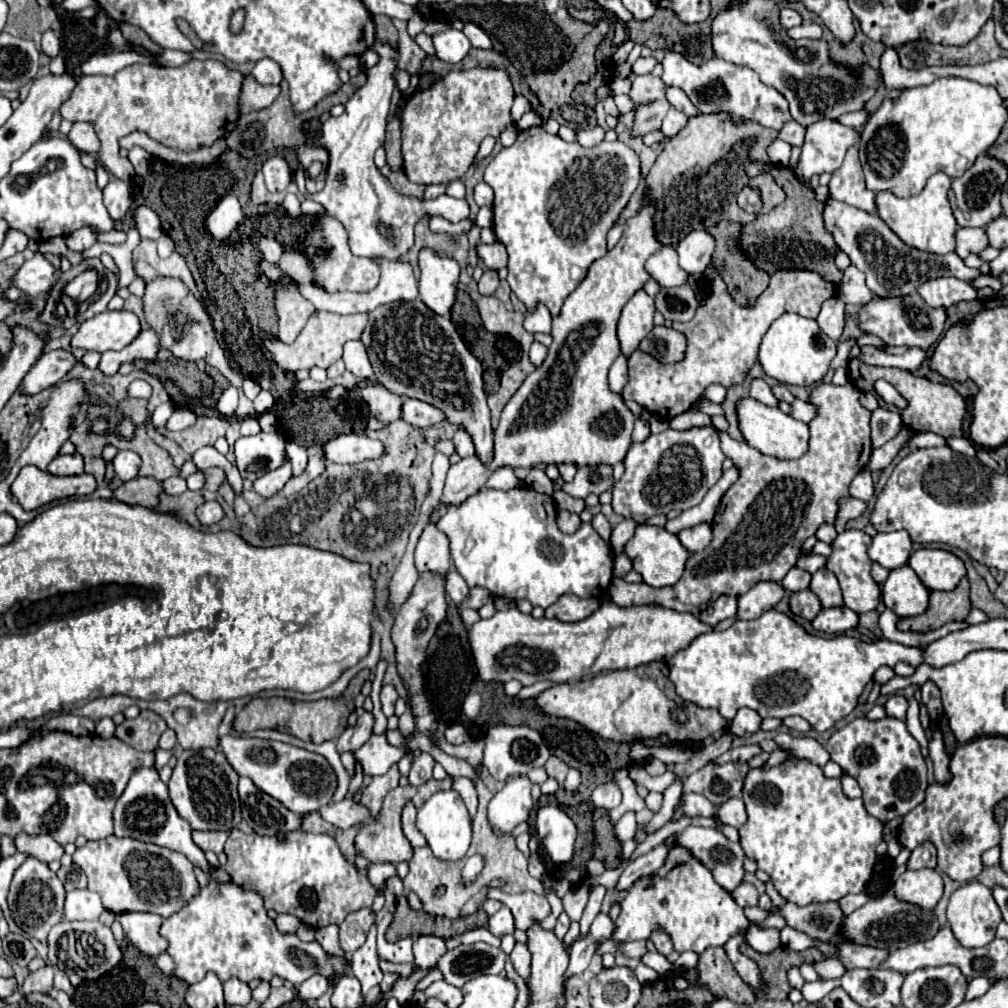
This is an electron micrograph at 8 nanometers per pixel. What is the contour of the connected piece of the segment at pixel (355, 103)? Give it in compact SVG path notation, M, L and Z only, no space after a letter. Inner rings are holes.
M375 41L373 51L379 53L379 65L369 69L367 83L345 103L345 111L339 117L329 117L317 139L317 145L329 151L329 165L325 187L319 193L303 193L307 199L317 201L327 215L341 221L349 235L349 247L359 257L383 257L389 261L401 259L413 245L413 227L425 215L439 215L451 223L469 217L469 205L465 199L441 195L433 201L401 195L393 189L387 177L379 173L373 163L373 153L385 141L385 125L389 115L389 101L395 89L393 69L397 67L399 53L389 45Z

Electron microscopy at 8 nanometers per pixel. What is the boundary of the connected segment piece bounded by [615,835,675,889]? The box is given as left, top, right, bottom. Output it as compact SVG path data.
M671 835L663 843L659 843L657 847L653 847L649 853L641 855L633 863L629 863L629 867L623 871L623 875L621 875L621 879L619 879L619 883L615 887L617 889L629 889L633 885L633 881L637 881L639 877L657 873L665 865L665 859L667 859L667 855L669 855L669 851L671 851L673 845L675 845L675 839Z

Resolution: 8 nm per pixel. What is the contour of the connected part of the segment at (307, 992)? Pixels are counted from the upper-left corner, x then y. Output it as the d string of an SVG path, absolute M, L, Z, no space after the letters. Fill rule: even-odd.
M313 975L313 977L309 977L307 981L303 981L297 987L297 995L303 1001L307 1001L307 999L319 999L327 989L329 989L329 981L323 975Z

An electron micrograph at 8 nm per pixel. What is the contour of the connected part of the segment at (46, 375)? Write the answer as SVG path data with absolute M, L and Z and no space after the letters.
M63 349L49 351L49 353L41 355L21 381L23 393L35 395L35 393L55 385L73 369L73 365L75 365L75 357Z

